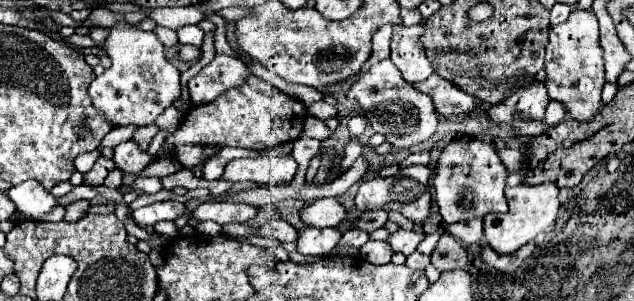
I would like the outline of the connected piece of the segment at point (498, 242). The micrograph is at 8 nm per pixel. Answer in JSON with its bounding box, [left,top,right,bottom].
[483,183,559,255]

